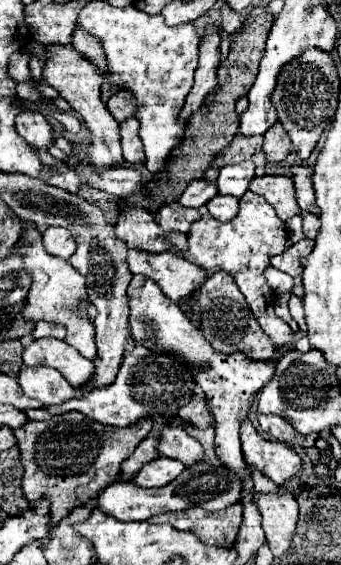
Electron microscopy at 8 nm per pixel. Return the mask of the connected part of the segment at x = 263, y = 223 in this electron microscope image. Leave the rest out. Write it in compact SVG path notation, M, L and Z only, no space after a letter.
M248 190L240 198L240 212L236 214L236 218L232 218L230 222L216 222L216 218L210 218L210 216L200 218L198 222L192 224L192 228L188 232L188 250L186 252L170 250L170 252L184 256L184 260L188 260L188 262L194 262L196 266L200 266L206 272L206 276L212 276L218 270L224 270L230 276L234 276L252 314L258 318L258 324L274 340L276 346L282 346L282 344L290 342L294 338L294 334L292 334L290 326L286 322L278 320L274 314L276 292L266 284L264 270L270 266L270 258L274 254L280 254L286 250L286 240L288 240L286 226L278 218L276 210L272 210L272 206L268 206L268 202L264 202L264 198L260 198L258 194Z

